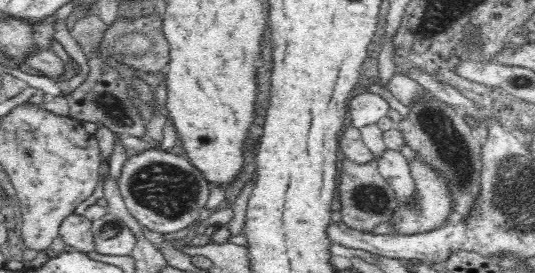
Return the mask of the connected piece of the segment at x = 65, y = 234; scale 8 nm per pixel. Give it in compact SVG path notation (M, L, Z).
M71 213L67 218L61 220L59 224L58 236L63 239L66 246L71 246L74 251L91 252L94 250L93 231L91 231L92 222L83 215Z

